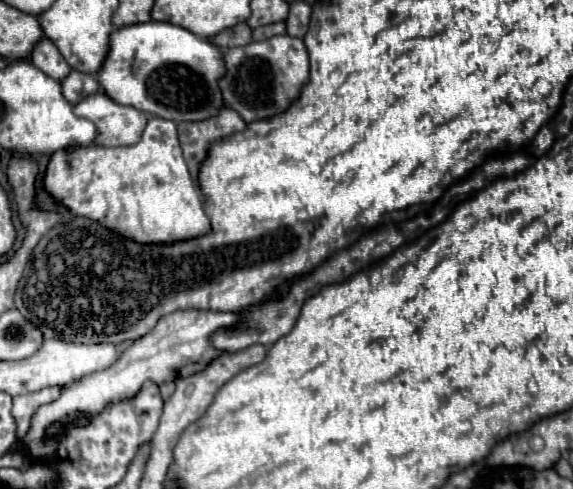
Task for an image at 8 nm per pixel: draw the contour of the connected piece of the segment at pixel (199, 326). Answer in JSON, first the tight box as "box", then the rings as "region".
{"box":[18,309,240,457],"region":[[[194,309],[178,311],[178,313],[170,313],[170,317],[162,317],[162,321],[158,321],[158,325],[146,337],[140,337],[134,345],[130,345],[122,353],[118,365],[112,365],[102,373],[92,373],[90,377],[82,377],[82,381],[74,381],[72,385],[66,385],[62,389],[60,399],[38,409],[38,413],[32,417],[32,427],[28,435],[24,437],[22,443],[18,443],[18,447],[24,453],[30,453],[32,457],[50,457],[50,453],[54,453],[56,449],[56,441],[42,439],[46,425],[54,421],[66,423],[70,419],[76,419],[74,417],[76,411],[98,413],[108,403],[130,399],[134,397],[134,393],[138,393],[138,389],[146,379],[152,379],[156,385],[162,385],[166,381],[176,381],[180,377],[188,377],[190,373],[204,369],[214,357],[220,355],[220,351],[216,351],[210,345],[208,337],[220,327],[234,325],[238,317],[240,317],[238,313],[198,313]]]}

